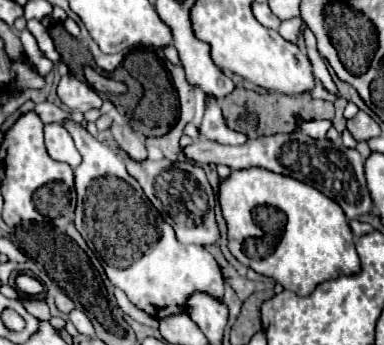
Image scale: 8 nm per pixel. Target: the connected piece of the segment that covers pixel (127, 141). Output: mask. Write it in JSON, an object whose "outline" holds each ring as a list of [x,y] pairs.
{"outline":[[[113,122],[113,126],[109,130],[111,130],[117,146],[121,146],[121,150],[125,150],[133,160],[141,162],[147,158],[147,150],[145,150],[143,140],[133,132],[133,128],[129,124],[121,126],[121,124]]]}

